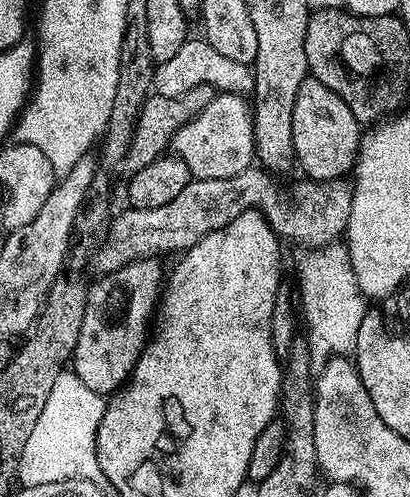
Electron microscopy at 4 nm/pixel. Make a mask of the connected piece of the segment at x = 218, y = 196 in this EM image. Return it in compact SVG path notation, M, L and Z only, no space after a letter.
M251 165L244 169L244 173L236 173L236 177L220 177L219 179L195 179L191 178L188 185L184 185L173 201L168 201L168 205L160 205L160 209L140 209L130 207L113 216L108 224L108 230L101 240L100 246L93 252L92 267L98 273L109 273L120 269L125 263L130 263L134 259L144 259L147 257L161 256L161 251L178 251L185 253L191 247L195 247L200 240L208 237L216 229L224 229L232 221L236 221L244 212L257 209L265 215L267 220L275 228L280 229L286 235L291 235L294 239L299 239L303 243L303 248L317 249L337 244L345 236L348 217L352 213L352 197L354 196L354 184L349 178L328 179L325 181L301 181L294 187L294 196L287 203L282 203L282 195L278 192L278 187L273 183L275 180L261 166Z

